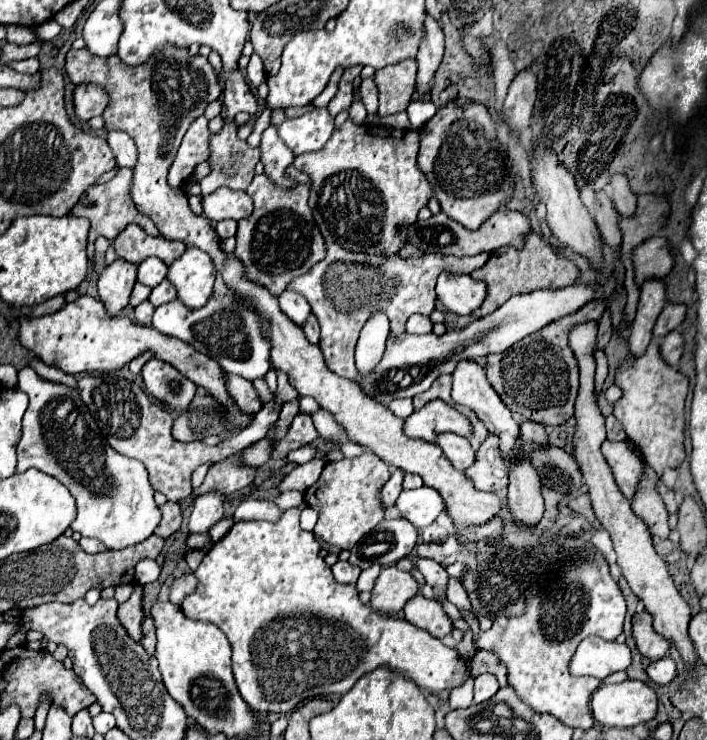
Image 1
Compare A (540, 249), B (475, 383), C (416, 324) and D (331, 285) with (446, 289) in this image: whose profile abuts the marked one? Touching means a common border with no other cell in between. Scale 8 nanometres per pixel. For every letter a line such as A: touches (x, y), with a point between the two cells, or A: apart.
A: touches (485, 291)
B: apart
C: apart
D: touches (446, 272)

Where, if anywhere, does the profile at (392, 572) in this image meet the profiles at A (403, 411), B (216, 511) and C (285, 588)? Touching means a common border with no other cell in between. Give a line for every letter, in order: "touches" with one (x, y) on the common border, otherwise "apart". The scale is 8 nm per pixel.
A: apart
B: apart
C: touches (384, 612)

